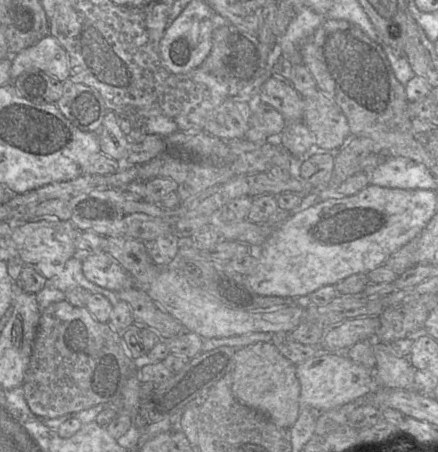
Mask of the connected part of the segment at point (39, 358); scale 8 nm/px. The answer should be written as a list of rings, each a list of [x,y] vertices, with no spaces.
[[[55,302],[42,313],[32,355],[22,384],[25,400],[38,417],[54,419],[112,402],[121,393],[130,373],[138,369],[121,332],[97,321],[87,307]]]

